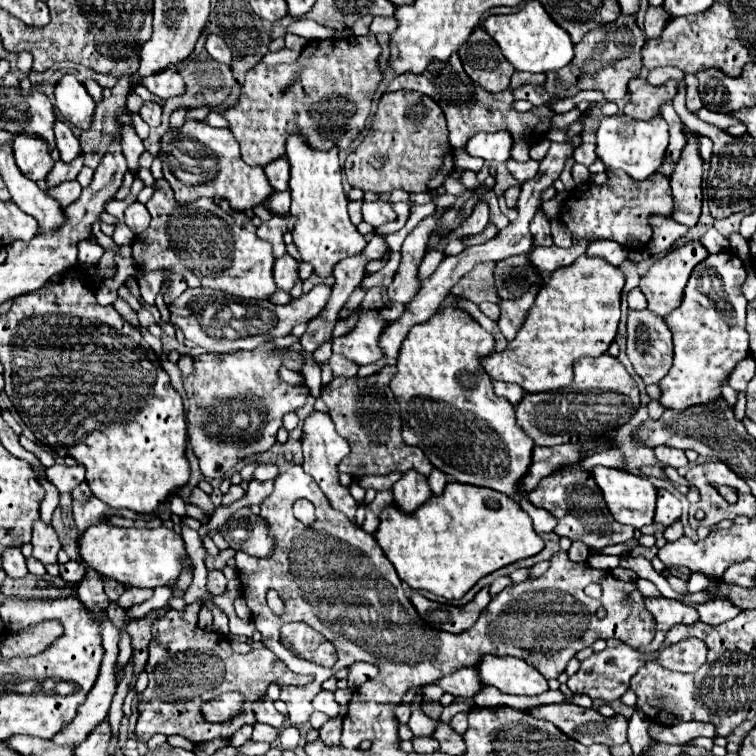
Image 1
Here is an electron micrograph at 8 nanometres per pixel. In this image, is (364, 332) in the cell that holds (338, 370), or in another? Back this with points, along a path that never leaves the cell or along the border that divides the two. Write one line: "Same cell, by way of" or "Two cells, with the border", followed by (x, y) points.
Two cells, with the border (334, 353), (339, 354), (339, 356), (343, 356), (343, 358), (351, 360), (351, 362), (355, 362), (355, 364), (357, 364), (357, 366), (360, 367)

